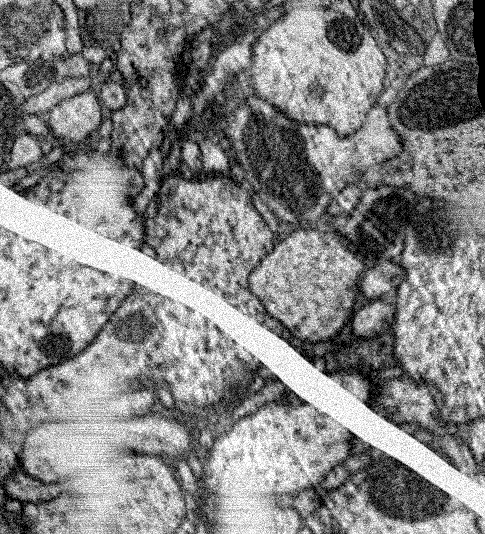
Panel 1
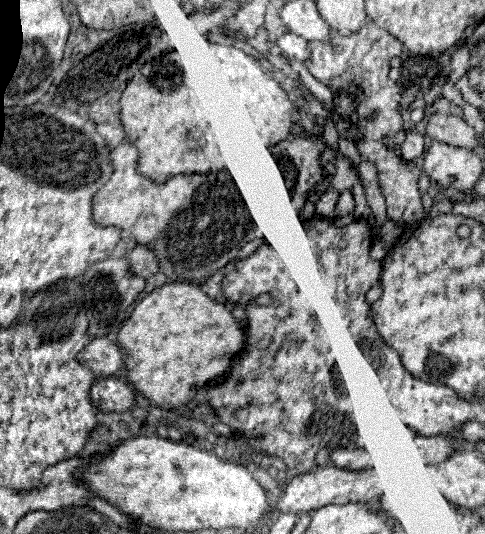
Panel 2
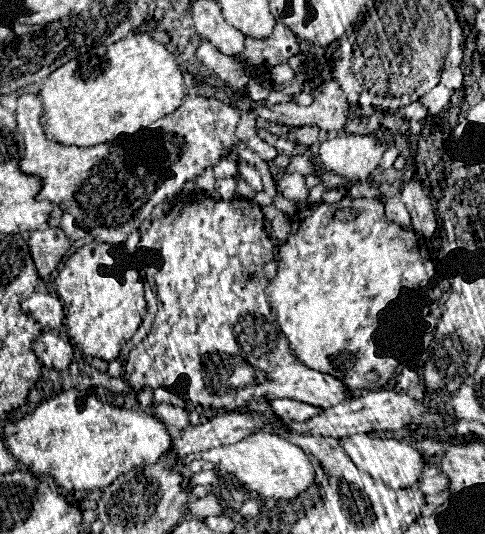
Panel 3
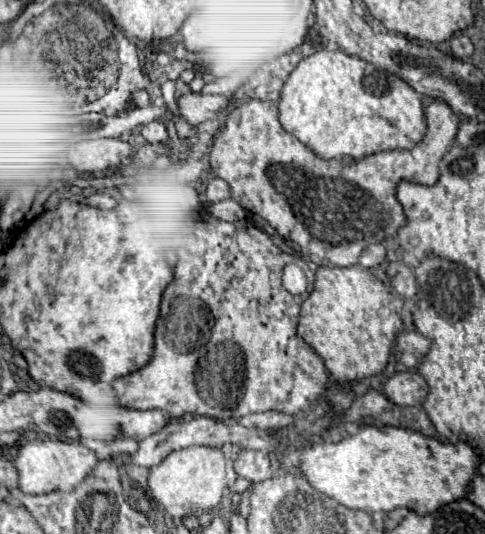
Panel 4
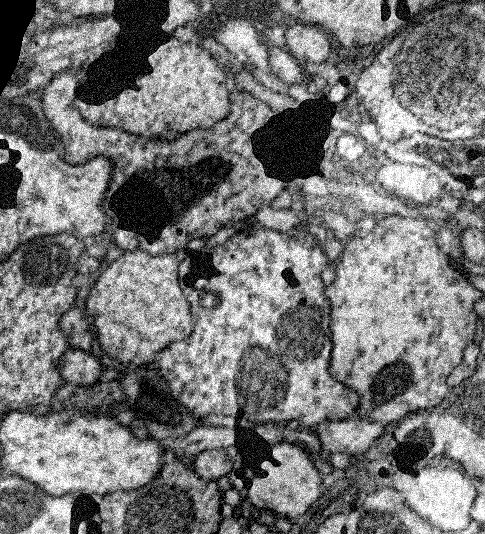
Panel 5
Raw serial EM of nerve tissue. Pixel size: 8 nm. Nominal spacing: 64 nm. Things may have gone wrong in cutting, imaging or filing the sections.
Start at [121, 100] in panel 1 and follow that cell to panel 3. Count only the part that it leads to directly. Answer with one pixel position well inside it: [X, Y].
[305, 135]

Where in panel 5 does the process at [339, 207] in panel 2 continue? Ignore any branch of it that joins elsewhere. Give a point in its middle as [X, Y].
[283, 220]

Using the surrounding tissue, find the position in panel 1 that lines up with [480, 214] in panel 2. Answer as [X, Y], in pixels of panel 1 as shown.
[44, 166]

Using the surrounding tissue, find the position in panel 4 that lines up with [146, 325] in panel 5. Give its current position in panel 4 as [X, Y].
[342, 333]

